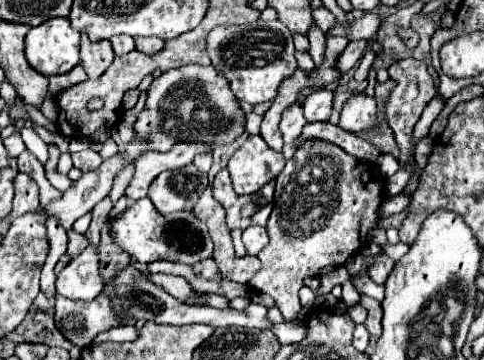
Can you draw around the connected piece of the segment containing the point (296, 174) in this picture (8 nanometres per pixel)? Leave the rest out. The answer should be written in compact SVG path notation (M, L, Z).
M303 140L277 176L275 206L267 222L271 240L259 252L263 268L249 280L249 286L269 294L285 322L295 322L301 312L297 292L305 276L329 274L345 266L367 246L367 238L375 228L393 226L399 230L409 216L409 208L391 216L381 214L385 186L387 180L375 164L359 162L343 148L325 140Z

